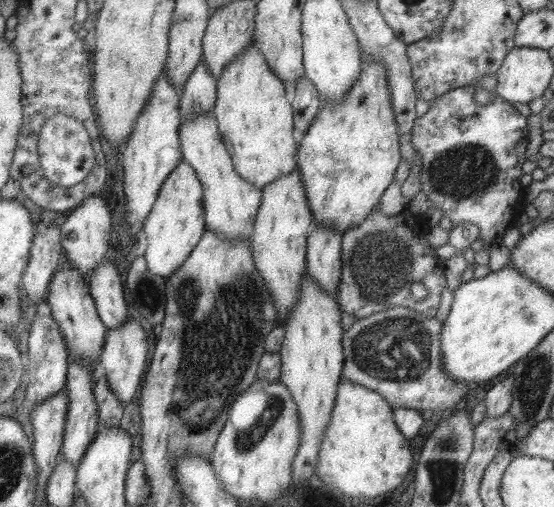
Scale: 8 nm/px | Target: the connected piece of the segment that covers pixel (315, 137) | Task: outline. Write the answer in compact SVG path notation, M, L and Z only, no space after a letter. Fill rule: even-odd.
M364 57L362 72L341 101L323 102L321 111L314 117L305 132L297 155L298 168L306 189L308 204L314 212L315 224L330 225L342 234L360 224L372 209L376 209L383 192L394 180L400 164L400 136L398 123L387 86L386 67L376 60Z

